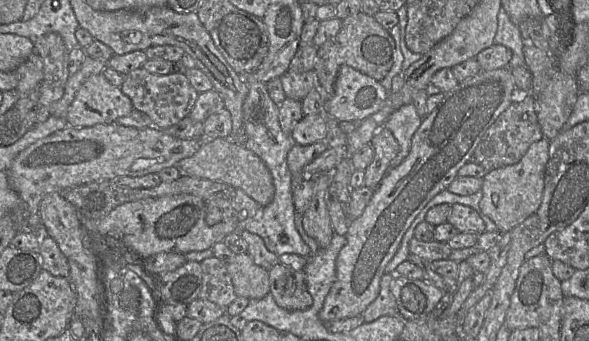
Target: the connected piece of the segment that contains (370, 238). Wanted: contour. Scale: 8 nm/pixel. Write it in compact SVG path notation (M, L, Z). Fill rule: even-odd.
M509 65L494 70L481 69L474 76L459 82L454 89L443 93L442 100L431 113L422 119L421 125L413 135L408 156L400 165L387 172L374 189L373 196L363 214L349 221L345 235L347 242L336 259L335 281L318 314L323 323L361 316L369 304L376 299L386 266L399 249L406 231L428 202L441 191L447 190L447 187L458 176L459 169L470 162L485 132L509 107L516 95L517 90Z

